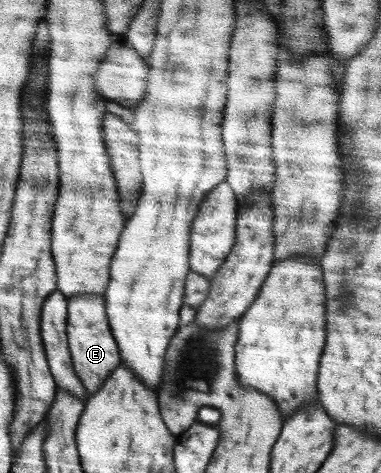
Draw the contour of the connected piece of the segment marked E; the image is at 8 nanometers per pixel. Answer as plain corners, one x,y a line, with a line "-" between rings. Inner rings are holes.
78,294
70,299
70,321
68,333
71,342
71,351
75,360
76,371
84,380
86,395
99,393
103,389
104,382
112,375
112,372
122,363
122,357
118,350
118,344
110,330
106,317
105,294

